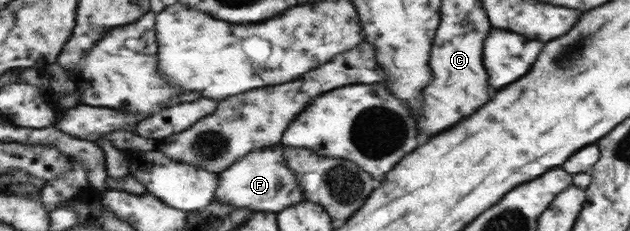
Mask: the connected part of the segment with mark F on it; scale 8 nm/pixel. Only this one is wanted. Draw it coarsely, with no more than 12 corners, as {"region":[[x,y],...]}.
{"region":[[283,144],[219,175],[215,199],[279,213],[305,201]]}

